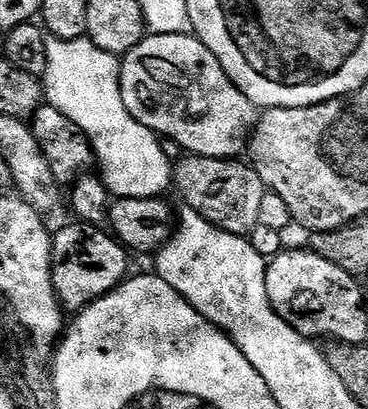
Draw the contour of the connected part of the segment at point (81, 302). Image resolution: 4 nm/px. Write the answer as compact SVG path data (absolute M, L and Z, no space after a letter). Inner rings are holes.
M74 223L54 234L51 242L51 275L55 294L68 314L77 315L128 280L128 250L106 228Z

